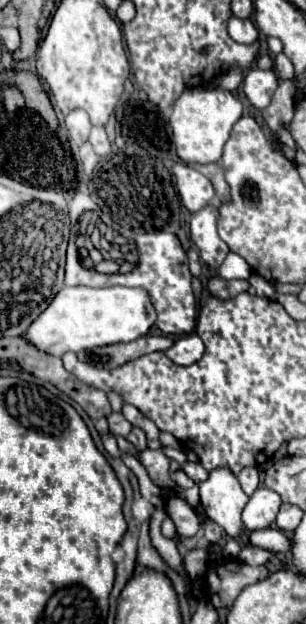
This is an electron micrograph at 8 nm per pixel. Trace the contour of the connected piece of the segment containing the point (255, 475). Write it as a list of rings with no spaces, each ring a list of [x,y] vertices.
[[[248,466],[248,468],[244,468],[240,474],[238,474],[238,480],[240,480],[240,484],[242,484],[242,490],[248,494],[248,496],[252,496],[252,492],[258,488],[258,484],[260,484],[260,472],[258,472],[258,468],[256,466]]]

